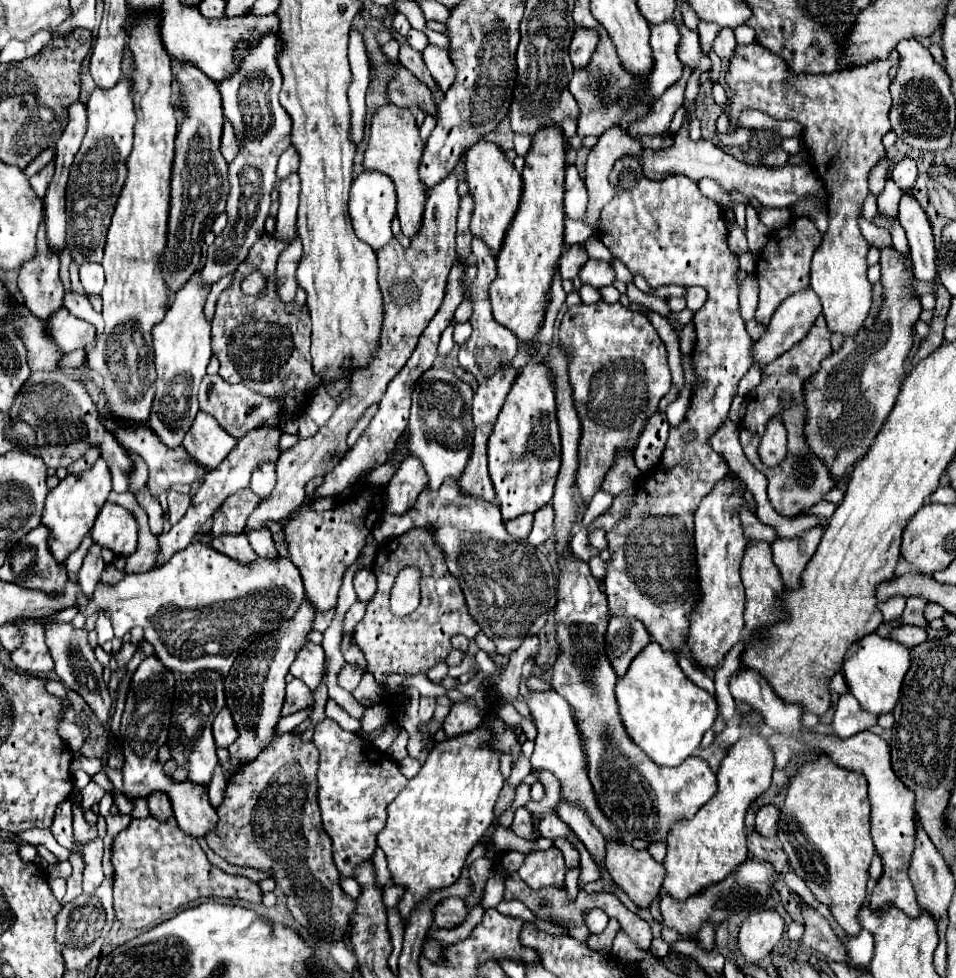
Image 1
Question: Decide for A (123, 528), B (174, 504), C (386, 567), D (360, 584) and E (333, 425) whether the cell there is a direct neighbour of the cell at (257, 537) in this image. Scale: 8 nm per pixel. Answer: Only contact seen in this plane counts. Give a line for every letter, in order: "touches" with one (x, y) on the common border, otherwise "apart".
A: apart
B: apart
C: apart
D: apart
E: touches (253, 529)

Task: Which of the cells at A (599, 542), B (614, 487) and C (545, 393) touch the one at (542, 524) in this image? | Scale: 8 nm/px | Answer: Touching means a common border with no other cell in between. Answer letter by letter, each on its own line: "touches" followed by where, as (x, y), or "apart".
A: apart
B: apart
C: touches (541, 507)

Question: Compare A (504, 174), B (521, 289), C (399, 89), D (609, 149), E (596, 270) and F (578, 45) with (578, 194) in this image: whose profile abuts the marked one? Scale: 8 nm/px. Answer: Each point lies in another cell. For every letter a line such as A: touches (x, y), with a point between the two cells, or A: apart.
A: apart
B: touches (564, 191)
C: apart
D: touches (587, 198)
E: apart
F: apart

